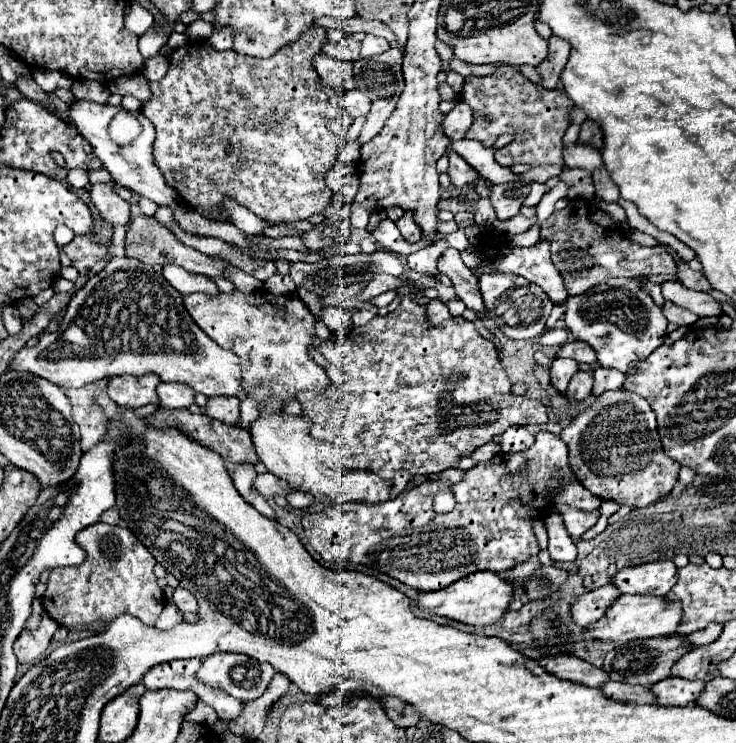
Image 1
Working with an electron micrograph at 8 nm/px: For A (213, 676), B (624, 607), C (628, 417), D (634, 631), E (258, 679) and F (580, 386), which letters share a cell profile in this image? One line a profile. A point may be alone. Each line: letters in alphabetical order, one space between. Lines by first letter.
A E
B D
C
F

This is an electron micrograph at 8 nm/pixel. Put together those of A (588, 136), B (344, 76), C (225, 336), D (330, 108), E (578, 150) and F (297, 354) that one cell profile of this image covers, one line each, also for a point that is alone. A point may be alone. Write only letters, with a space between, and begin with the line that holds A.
A
B
C F
D
E

